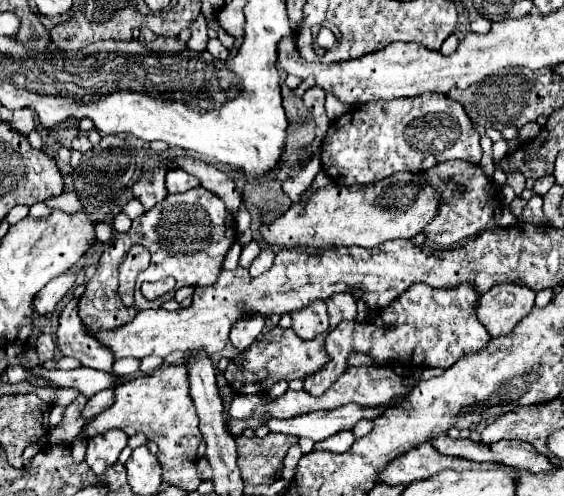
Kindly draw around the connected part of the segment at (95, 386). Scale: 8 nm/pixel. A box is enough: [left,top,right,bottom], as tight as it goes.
[30,366,116,398]

